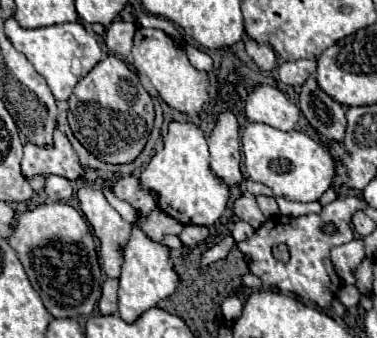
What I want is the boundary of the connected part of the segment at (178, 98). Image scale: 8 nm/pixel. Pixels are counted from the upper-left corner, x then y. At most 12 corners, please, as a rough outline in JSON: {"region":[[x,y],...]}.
{"region":[[138,28],[132,66],[174,110],[198,116],[208,74],[162,30]]}

